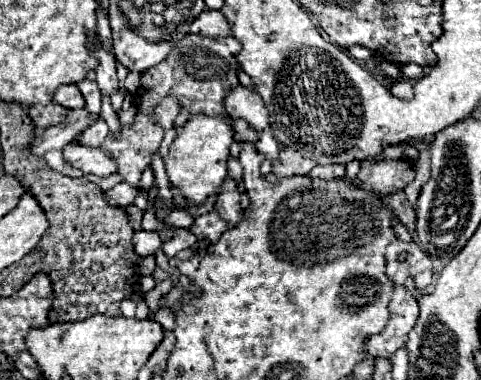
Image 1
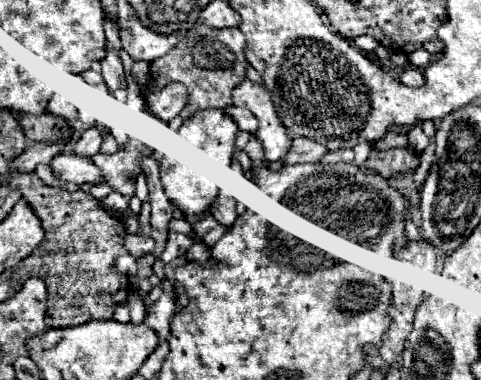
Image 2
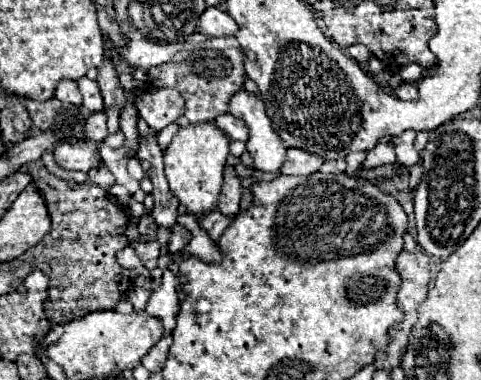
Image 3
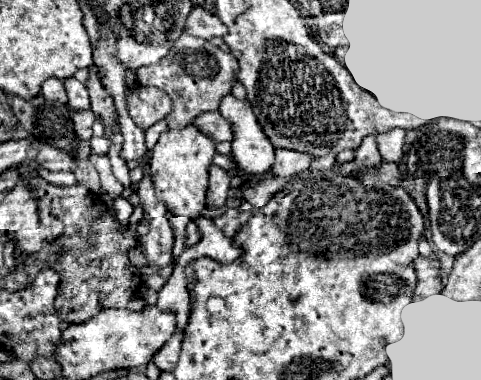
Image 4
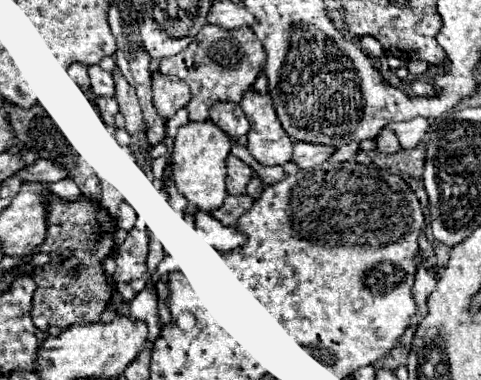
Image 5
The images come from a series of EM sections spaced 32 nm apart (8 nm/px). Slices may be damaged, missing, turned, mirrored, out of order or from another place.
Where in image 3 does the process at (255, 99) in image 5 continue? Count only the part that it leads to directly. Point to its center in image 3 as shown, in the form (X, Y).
(268, 154)

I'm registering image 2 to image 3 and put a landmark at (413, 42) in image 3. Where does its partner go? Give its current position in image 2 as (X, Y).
(421, 29)

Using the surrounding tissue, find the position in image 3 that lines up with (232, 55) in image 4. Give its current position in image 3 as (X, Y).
(245, 54)

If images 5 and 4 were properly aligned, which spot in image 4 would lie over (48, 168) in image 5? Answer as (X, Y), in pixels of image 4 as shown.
(47, 157)

